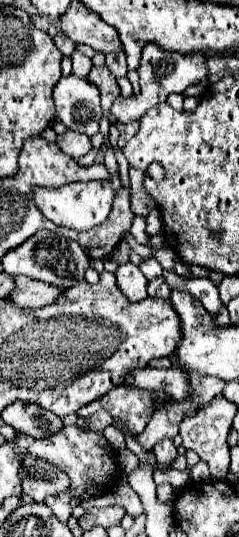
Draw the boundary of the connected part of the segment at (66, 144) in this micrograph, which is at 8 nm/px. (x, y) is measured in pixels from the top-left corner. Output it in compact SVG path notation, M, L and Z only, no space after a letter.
M67 130L65 134L61 134L61 136L57 136L57 144L59 144L59 148L67 154L67 156L71 156L71 158L81 158L81 156L85 156L89 150L91 150L91 140L85 136L85 134L81 134L81 132L71 132L71 130Z

